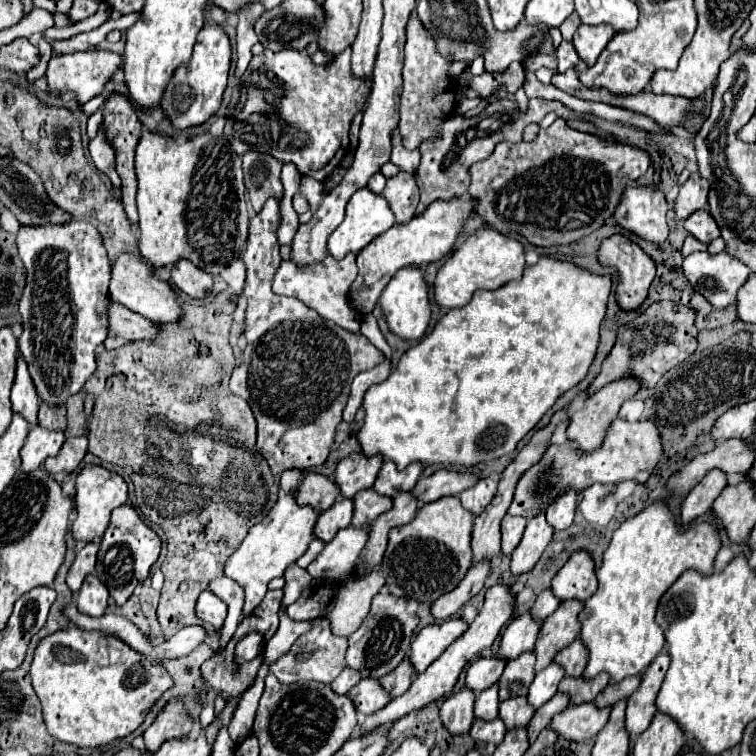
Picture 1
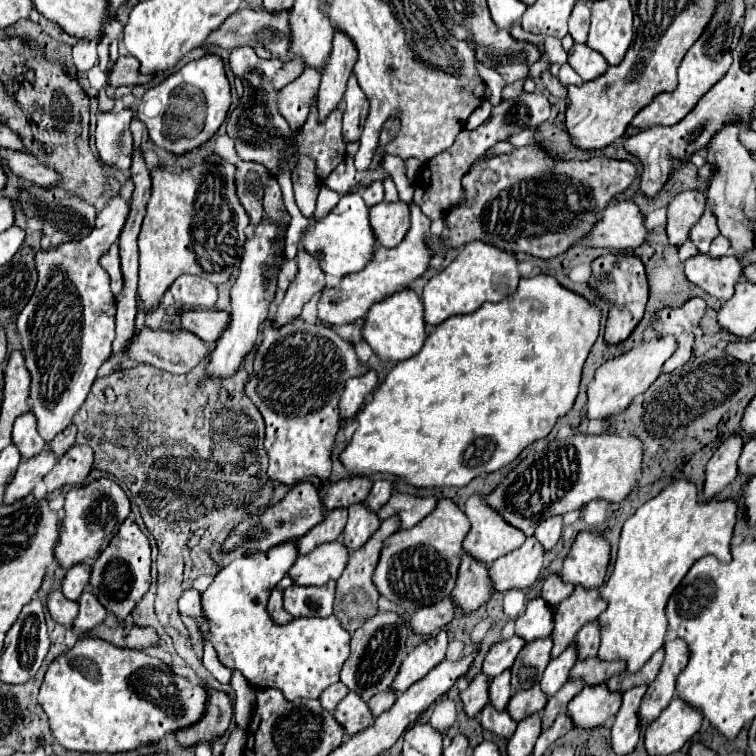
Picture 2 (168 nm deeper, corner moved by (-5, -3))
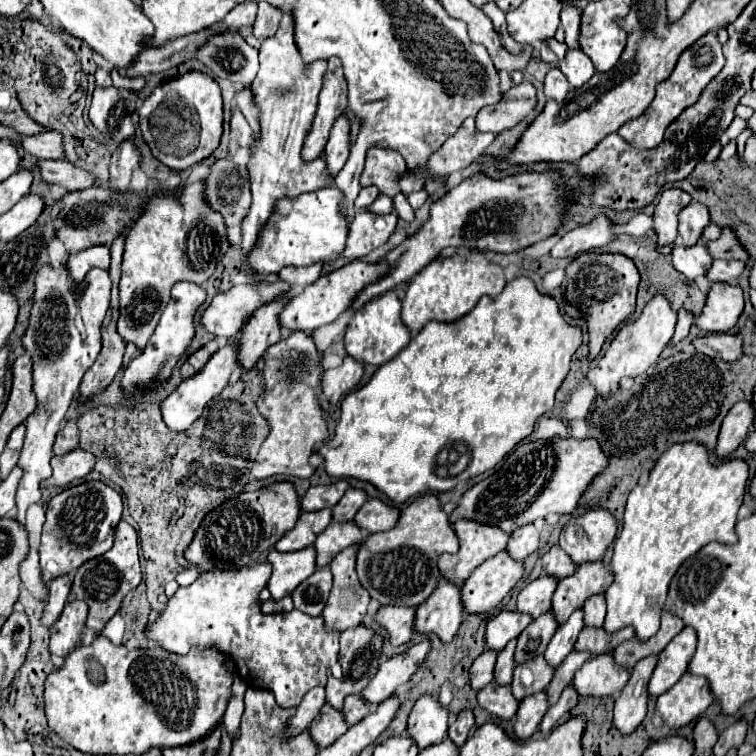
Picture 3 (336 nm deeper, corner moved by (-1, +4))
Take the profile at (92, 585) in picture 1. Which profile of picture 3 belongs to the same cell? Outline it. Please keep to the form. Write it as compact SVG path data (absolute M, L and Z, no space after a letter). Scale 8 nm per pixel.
M71 601L65 605L59 621L51 627L51 643L49 651L51 655L65 657L75 649L79 643L79 637L87 623L87 603L85 601Z

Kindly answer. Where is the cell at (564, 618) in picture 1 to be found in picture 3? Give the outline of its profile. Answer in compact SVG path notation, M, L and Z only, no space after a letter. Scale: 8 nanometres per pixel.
M587 563L587 565L579 565L577 571L571 575L571 577L565 577L559 581L557 589L555 589L555 595L553 595L553 613L555 613L555 619L559 625L563 625L567 621L567 617L575 611L575 609L581 609L583 603L587 601L587 597L593 597L593 595L599 595L599 593L605 593L611 585L613 577L611 577L611 571L603 567L603 563Z

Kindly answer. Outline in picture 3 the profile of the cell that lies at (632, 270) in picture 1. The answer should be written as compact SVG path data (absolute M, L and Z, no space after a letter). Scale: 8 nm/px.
M589 251L575 257L571 265L565 269L565 273L567 273L563 281L565 299L567 299L565 313L575 315L575 303L577 303L577 311L589 323L589 349L591 349L591 359L595 359L607 337L633 315L637 287L641 283L639 271L635 263L621 253Z

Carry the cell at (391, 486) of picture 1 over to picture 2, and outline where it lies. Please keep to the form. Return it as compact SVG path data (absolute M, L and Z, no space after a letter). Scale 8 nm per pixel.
M379 480L379 482L373 484L373 488L371 488L369 496L363 500L363 504L365 504L371 512L377 512L377 510L391 498L391 490L393 490L391 482Z

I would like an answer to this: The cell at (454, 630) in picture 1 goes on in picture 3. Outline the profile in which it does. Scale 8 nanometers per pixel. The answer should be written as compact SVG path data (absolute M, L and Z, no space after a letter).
M423 639L417 645L411 645L407 651L391 659L385 659L379 667L379 673L371 679L367 689L361 693L363 699L369 703L381 703L387 697L391 697L395 689L405 685L411 679L411 675L421 667L429 649L431 649L431 641Z

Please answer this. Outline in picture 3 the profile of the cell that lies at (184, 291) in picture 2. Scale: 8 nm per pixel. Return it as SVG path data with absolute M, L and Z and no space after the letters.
M179 281L173 285L171 289L171 301L167 303L159 325L155 327L155 333L151 335L151 341L147 343L147 347L143 349L143 355L139 355L137 359L133 359L121 379L121 387L125 389L127 397L131 397L131 389L135 389L135 393L139 393L139 387L147 387L155 381L165 381L171 375L171 369L175 367L177 359L181 357L181 353L189 347L195 331L193 331L193 315L199 309L199 305L203 305L207 299L207 291L201 285L193 285L193 283L185 283Z

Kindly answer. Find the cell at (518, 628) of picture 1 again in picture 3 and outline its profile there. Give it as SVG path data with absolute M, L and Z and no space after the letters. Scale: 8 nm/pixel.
M541 575L539 579L531 581L517 599L517 609L519 613L527 613L533 619L537 619L539 615L551 611L551 597L555 593L557 587L557 579L549 577L549 575Z

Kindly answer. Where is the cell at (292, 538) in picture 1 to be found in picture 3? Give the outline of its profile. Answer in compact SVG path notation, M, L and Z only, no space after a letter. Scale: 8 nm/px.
M255 561L251 567L221 571L213 569L201 573L197 581L187 587L179 587L177 593L169 599L167 609L159 615L155 623L147 625L147 637L153 641L161 641L167 651L177 655L189 653L191 647L199 649L217 649L233 659L239 677L245 681L247 687L261 687L269 689L281 707L297 707L303 695L313 687L325 687L329 669L339 657L339 635L331 633L323 625L323 617L309 617L297 609L283 614L268 614L261 611L259 593L267 585L267 577L271 575L271 563Z

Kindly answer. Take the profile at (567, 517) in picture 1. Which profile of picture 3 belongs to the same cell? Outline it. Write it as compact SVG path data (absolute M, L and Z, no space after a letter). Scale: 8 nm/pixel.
M531 523L531 525L523 525L523 527L515 529L515 533L511 533L507 551L513 559L523 561L527 555L531 555L533 551L539 549L539 543L541 543L541 531L535 527L535 523Z

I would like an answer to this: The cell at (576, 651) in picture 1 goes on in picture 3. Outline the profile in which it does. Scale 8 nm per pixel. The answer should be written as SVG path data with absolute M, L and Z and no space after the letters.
M593 595L585 601L583 605L583 613L585 613L585 627L603 627L603 619L605 619L605 597L603 595Z

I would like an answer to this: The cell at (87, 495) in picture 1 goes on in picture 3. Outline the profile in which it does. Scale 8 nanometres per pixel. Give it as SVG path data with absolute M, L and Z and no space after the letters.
M85 481L69 487L49 501L47 521L41 535L41 573L45 581L77 571L85 561L103 555L113 545L113 531L121 521L123 499L103 481Z

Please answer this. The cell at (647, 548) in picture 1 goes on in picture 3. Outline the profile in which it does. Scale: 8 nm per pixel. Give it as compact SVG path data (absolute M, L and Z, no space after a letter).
M699 443L673 445L659 457L649 483L637 485L625 505L623 529L611 559L613 583L605 591L607 617L603 629L607 633L633 627L639 641L647 641L657 633L669 581L681 563L711 541L725 545L737 541L735 523L747 477L749 467L745 461L709 463L709 455Z

